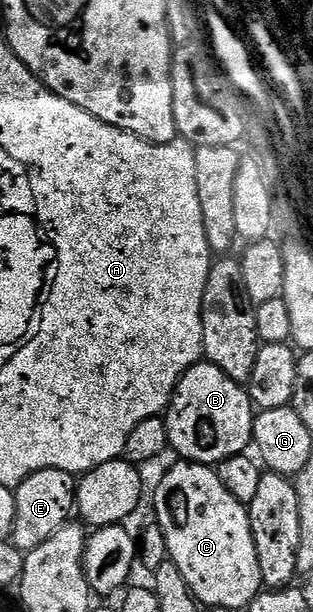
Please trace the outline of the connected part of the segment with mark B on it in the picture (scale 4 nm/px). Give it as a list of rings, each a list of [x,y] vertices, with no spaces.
[[[201,360],[189,368],[171,393],[171,405],[165,411],[167,441],[180,459],[202,462],[214,467],[229,456],[244,453],[253,442],[255,415],[250,394],[240,383],[229,380],[221,368]]]

